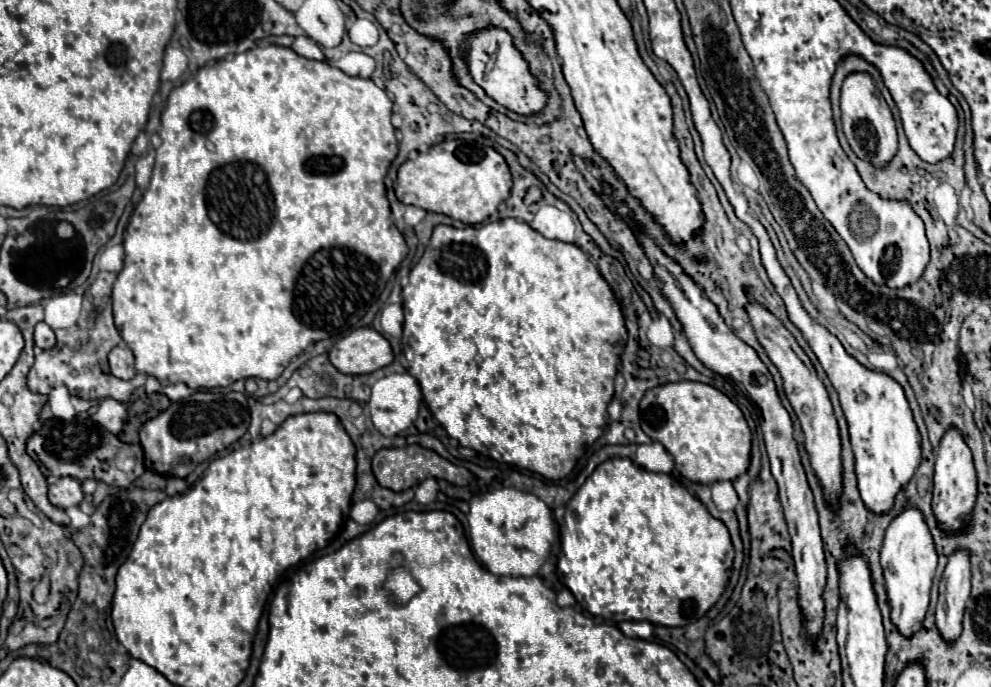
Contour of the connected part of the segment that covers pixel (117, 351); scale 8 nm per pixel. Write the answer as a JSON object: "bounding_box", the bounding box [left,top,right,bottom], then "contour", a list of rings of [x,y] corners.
{"bounding_box":[108,346,136,380],"contour":[[[126,346],[112,348],[110,354],[108,354],[108,362],[110,362],[110,372],[116,378],[130,380],[136,374],[136,370],[134,370],[134,354]]]}

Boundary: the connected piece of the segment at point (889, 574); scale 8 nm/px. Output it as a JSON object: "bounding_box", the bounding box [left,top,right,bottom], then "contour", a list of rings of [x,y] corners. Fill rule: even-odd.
{"bounding_box":[880,506,938,636],"contour":[[[906,506],[890,522],[890,526],[886,528],[882,550],[880,550],[880,562],[882,562],[882,570],[886,578],[888,602],[892,606],[892,622],[898,626],[898,630],[904,636],[908,636],[920,628],[920,622],[926,614],[930,586],[932,586],[936,564],[938,564],[934,538],[928,530],[928,524],[924,522],[924,514],[918,508]]]}

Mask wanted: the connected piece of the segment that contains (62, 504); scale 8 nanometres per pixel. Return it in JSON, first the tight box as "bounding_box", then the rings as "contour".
{"bounding_box":[48,478,84,508],"contour":[[[60,478],[56,484],[50,486],[48,490],[48,498],[54,506],[58,508],[70,508],[70,506],[78,506],[84,498],[80,482],[76,478]]]}

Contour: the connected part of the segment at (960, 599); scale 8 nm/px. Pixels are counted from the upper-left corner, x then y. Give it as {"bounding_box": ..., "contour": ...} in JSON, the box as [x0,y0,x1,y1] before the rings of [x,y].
{"bounding_box":[936,550,970,642],"contour":[[[954,550],[940,580],[940,598],[936,606],[936,624],[948,642],[960,636],[966,600],[970,598],[970,576],[970,552]]]}

